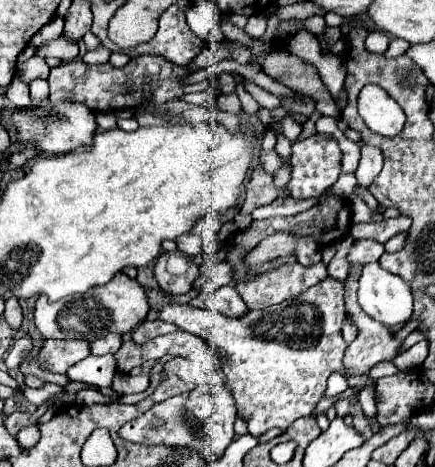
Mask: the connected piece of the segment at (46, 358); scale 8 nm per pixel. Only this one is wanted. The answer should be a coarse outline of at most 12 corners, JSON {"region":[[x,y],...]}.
{"region":[[44,341],[38,361],[66,373],[90,355],[90,341]]}

